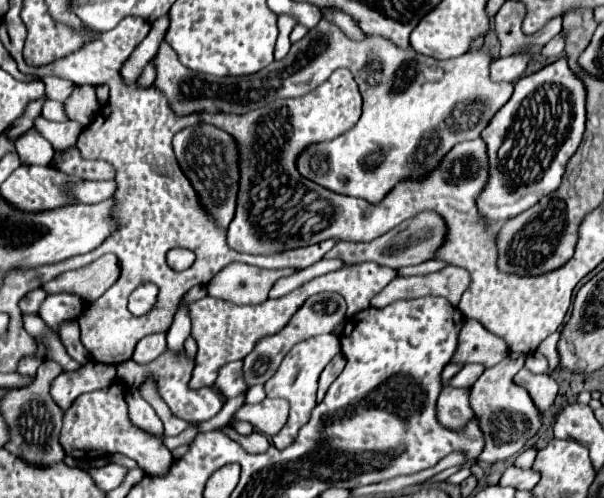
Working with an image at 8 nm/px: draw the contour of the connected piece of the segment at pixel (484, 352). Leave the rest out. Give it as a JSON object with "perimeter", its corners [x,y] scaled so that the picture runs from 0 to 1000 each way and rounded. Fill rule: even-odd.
{"perimeter":[[[768,643],[758,677],[758,701],[748,725],[758,729],[798,729],[805,737],[821,733],[841,713],[841,693],[825,673],[810,667],[788,643]]]}

